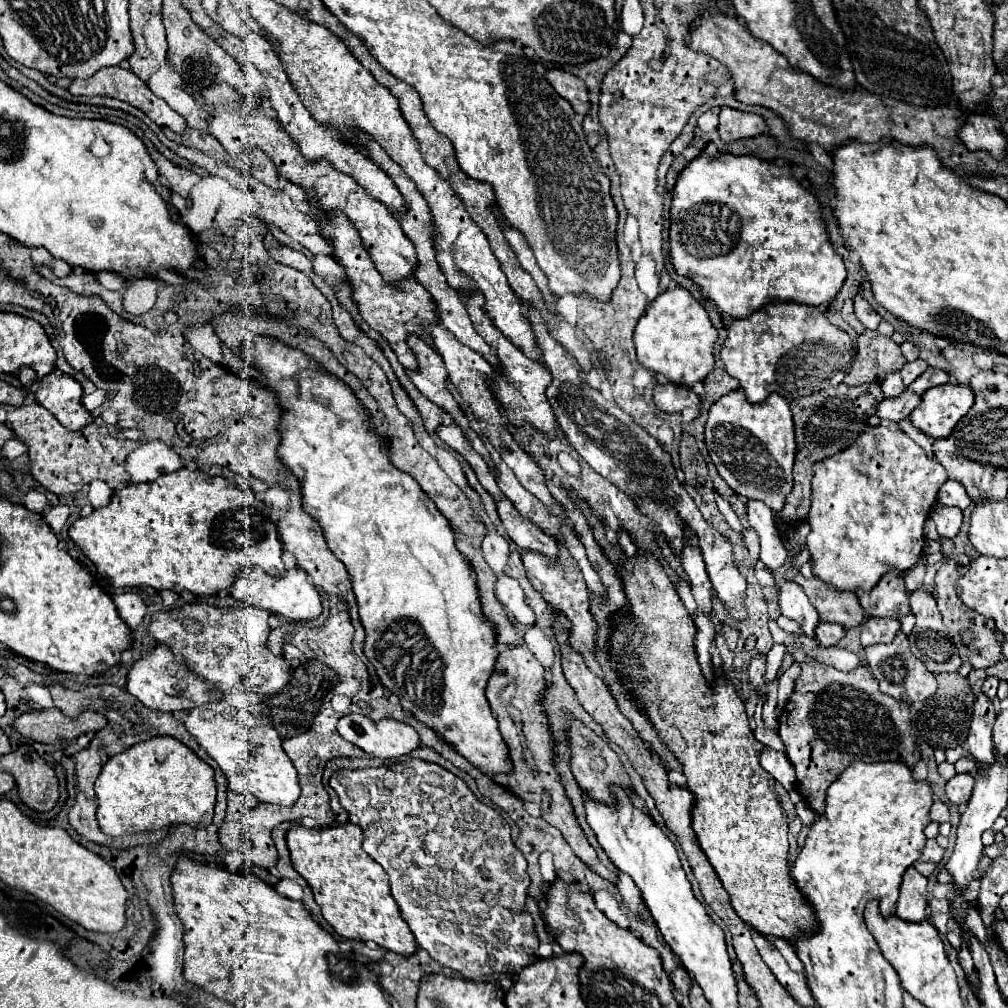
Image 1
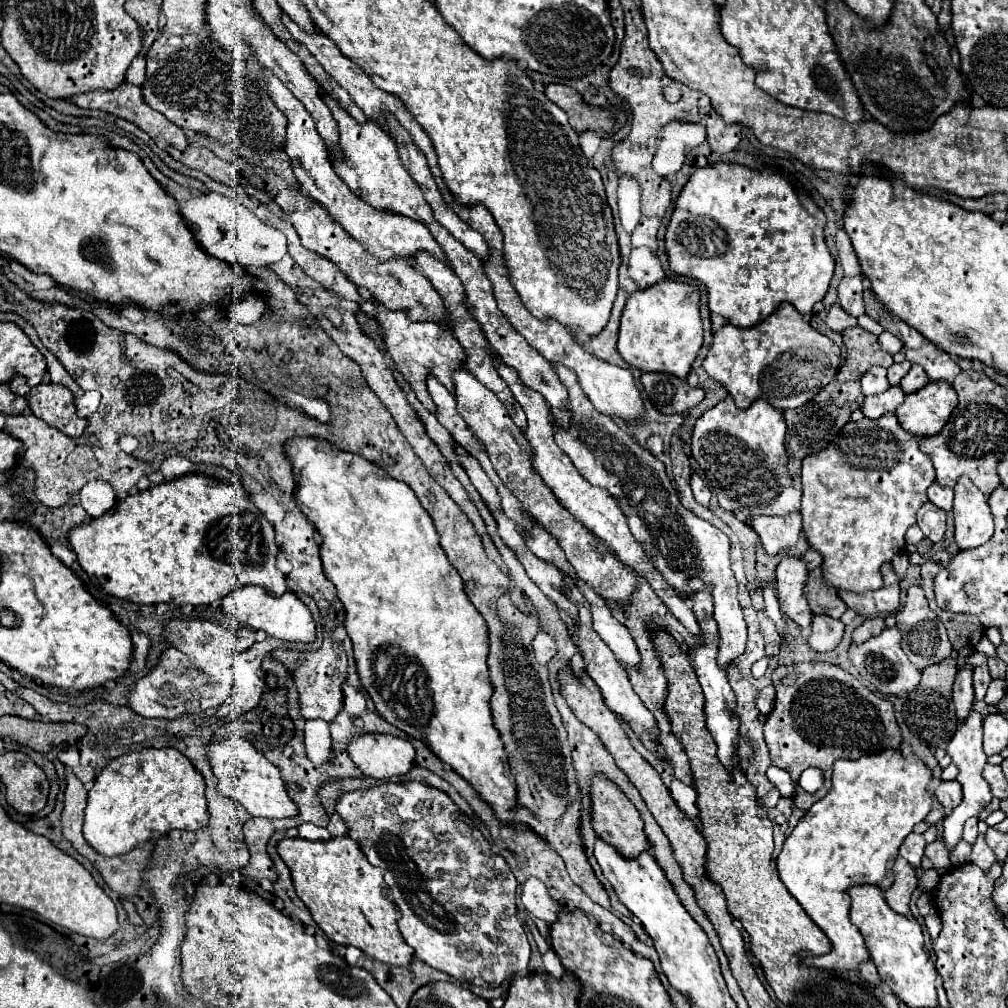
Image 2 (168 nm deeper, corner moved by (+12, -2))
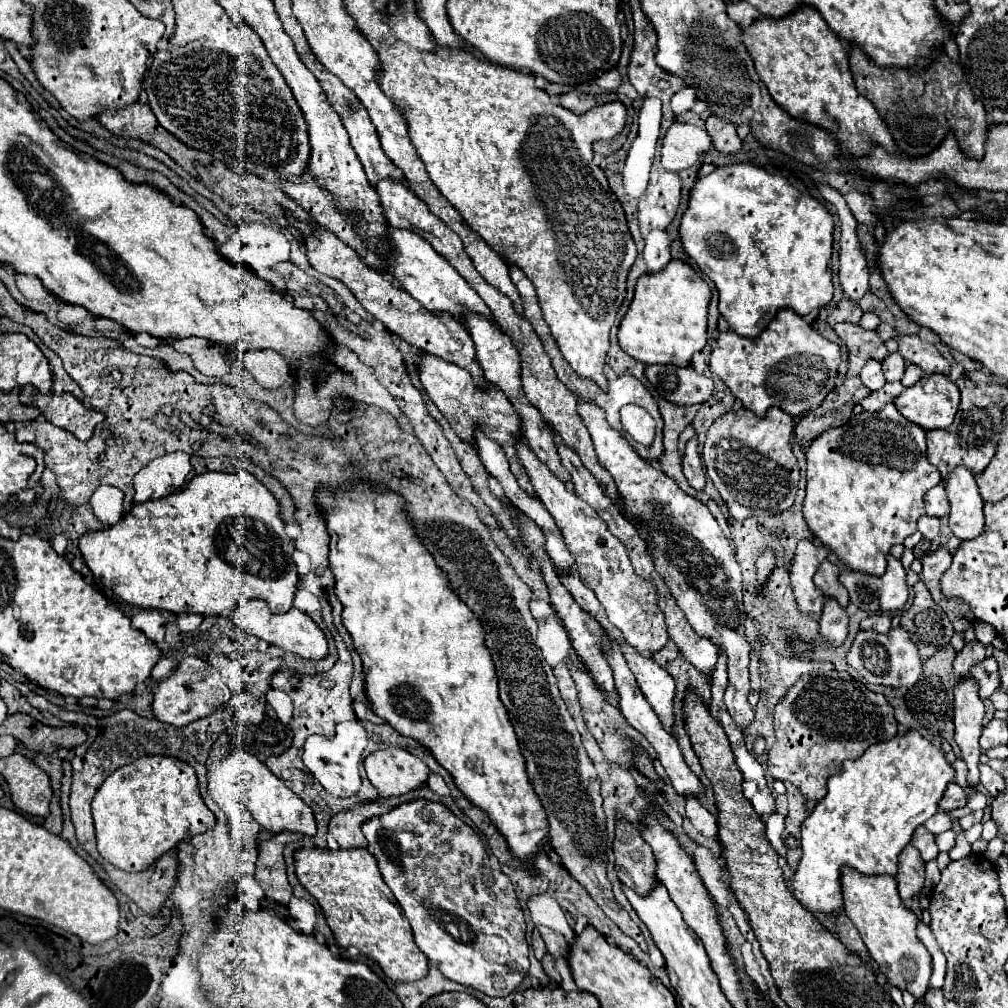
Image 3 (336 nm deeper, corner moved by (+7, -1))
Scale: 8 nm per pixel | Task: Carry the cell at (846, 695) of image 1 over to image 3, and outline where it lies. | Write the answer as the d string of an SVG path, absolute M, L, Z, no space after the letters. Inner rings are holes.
M847 672L807 674L775 708L775 744L767 766L773 778L791 782L807 800L821 800L827 794L827 780L839 774L845 760L859 758L871 744L895 734L893 708L883 694L871 692Z

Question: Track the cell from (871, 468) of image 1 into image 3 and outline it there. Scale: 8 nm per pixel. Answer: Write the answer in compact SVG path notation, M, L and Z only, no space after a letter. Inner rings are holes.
M889 402L877 412L855 414L847 424L821 432L807 448L805 458L807 485L803 516L807 526L845 562L845 568L881 576L887 568L885 556L891 546L903 544L917 530L917 520L925 514L925 492L941 482L941 474L927 460L925 430L899 414L895 404Z

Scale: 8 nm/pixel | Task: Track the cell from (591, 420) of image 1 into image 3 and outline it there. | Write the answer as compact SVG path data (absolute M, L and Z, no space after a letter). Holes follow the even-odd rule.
M579 402L579 416L587 426L597 458L603 468L607 468L625 498L629 510L637 510L645 518L645 530L653 538L653 550L649 550L659 574L663 574L671 594L675 596L679 608L685 612L691 628L701 636L711 640L719 650L727 654L729 686L725 692L727 712L737 722L741 732L753 722L753 710L749 706L749 652L751 644L745 642L745 612L741 594L741 568L733 556L731 544L723 536L717 520L711 516L705 504L687 496L673 478L655 470L651 464L639 458L639 454L605 422L605 414L589 402Z

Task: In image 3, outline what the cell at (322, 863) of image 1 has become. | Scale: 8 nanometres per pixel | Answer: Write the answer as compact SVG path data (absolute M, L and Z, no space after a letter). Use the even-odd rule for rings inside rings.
M301 848L295 852L295 872L303 888L319 902L339 946L355 946L373 958L393 982L413 982L427 976L429 960L413 942L411 926L405 922L393 892L383 882L373 854L365 848Z

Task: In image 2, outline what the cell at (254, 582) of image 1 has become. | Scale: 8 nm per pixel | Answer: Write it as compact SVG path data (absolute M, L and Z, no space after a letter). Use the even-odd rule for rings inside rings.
M244 585L244 587L228 593L222 601L224 601L222 607L230 615L232 621L250 625L254 629L262 629L262 631L266 631L266 635L272 635L272 637L278 637L284 641L302 641L302 643L310 643L316 637L316 623L314 623L310 609L292 591L286 591L284 595L276 597L276 595L270 595L268 591L264 591L264 587Z

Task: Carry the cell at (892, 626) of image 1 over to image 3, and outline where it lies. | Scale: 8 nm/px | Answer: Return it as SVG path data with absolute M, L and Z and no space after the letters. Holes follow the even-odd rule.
M875 614L865 620L861 620L861 630L877 630L877 632L887 632L891 628L891 616L887 614Z

